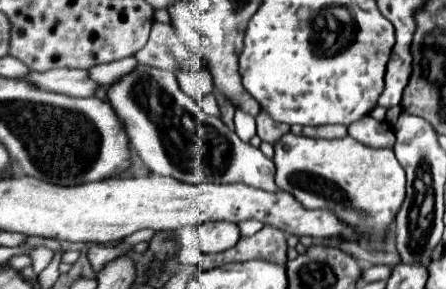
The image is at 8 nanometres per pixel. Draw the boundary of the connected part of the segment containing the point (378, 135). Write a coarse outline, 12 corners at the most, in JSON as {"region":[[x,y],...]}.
{"region":[[365,115],[349,125],[353,139],[369,147],[391,147],[387,121]]}

